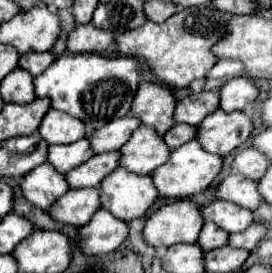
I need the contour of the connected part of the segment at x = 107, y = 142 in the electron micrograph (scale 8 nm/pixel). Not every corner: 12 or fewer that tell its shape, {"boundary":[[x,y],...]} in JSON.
{"boundary":[[136,117],[106,123],[88,135],[94,153],[118,151],[140,125]]}

